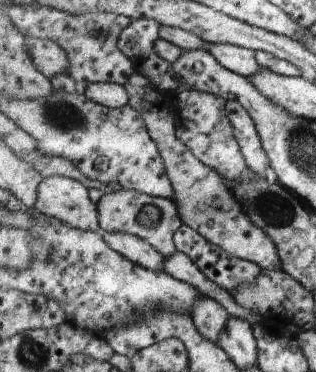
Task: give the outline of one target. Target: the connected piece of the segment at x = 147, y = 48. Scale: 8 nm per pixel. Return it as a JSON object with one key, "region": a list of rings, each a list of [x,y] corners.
{"region":[[[144,17],[133,20],[120,34],[119,48],[135,62],[138,73],[152,80],[160,90],[173,93],[182,84],[174,73],[172,64],[160,57],[155,49],[155,43],[162,26],[154,20]]]}

